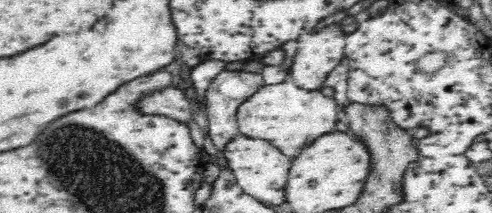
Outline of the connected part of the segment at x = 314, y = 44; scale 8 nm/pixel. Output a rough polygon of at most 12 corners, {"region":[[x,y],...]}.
{"region":[[332,22],[300,37],[290,81],[322,89],[344,59],[344,33]]}

